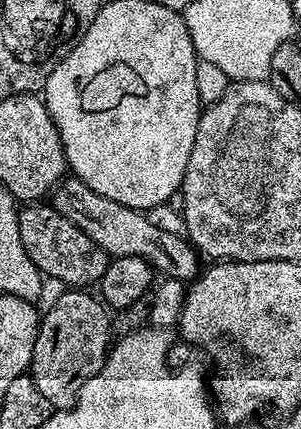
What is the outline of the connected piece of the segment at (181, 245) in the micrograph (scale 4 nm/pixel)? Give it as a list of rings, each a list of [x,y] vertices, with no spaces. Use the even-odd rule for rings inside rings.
[[[74,176],[55,187],[49,198],[50,205],[69,224],[81,228],[93,244],[97,244],[111,258],[121,256],[137,256],[145,260],[163,278],[178,278],[180,280],[194,280],[201,273],[201,255],[186,237],[173,232],[165,232],[153,220],[149,220],[146,213],[134,210],[125,204],[117,204],[117,200],[109,200],[109,196],[101,196],[89,188],[81,179]]]

